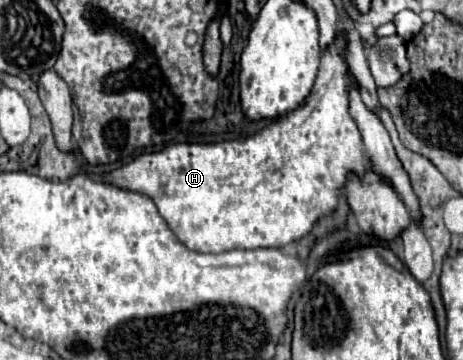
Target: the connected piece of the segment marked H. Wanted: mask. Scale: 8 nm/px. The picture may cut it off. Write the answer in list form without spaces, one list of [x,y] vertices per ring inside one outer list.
[[[337,30],[333,44],[321,50],[319,76],[305,104],[271,122],[255,136],[219,144],[171,144],[159,152],[137,156],[131,164],[107,174],[105,180],[119,188],[147,194],[179,242],[195,252],[279,248],[301,240],[323,216],[337,210],[347,176],[365,176],[369,164],[363,154],[361,132],[349,114],[349,90],[357,80],[349,70],[345,52],[347,40]]]

